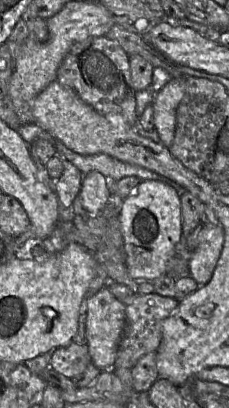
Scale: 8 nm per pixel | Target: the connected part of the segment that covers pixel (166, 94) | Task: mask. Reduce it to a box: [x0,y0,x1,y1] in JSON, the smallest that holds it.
[153,77,186,148]

